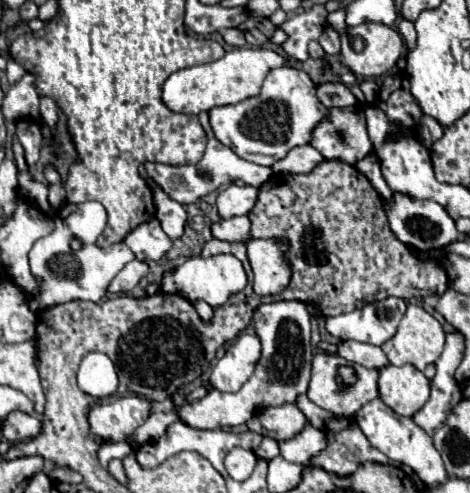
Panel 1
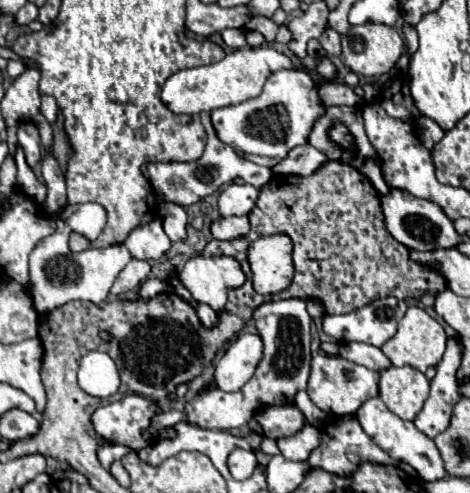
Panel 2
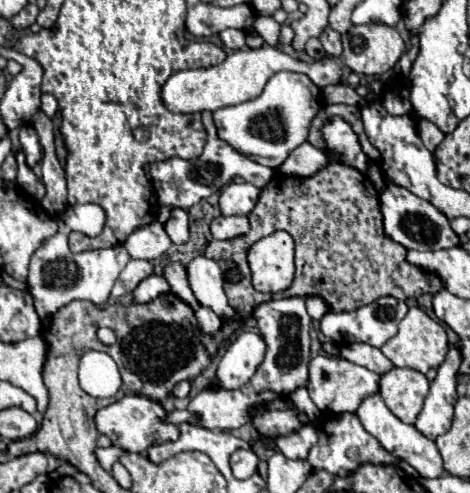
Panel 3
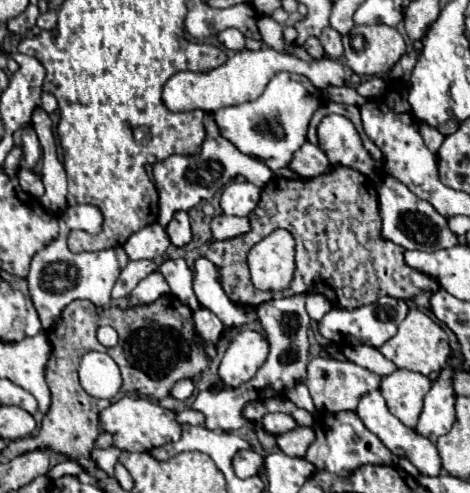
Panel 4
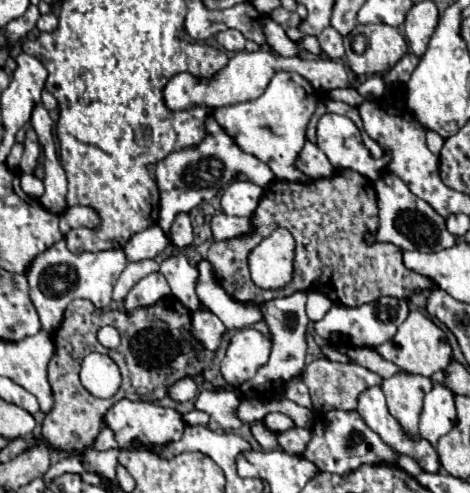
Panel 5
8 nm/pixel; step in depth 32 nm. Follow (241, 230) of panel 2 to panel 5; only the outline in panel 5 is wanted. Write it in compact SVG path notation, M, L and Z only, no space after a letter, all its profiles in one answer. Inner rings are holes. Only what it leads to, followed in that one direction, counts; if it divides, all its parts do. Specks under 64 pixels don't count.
M224 212L216 214L212 218L212 234L215 241L232 239L245 234L250 225L250 219L246 217L228 216Z

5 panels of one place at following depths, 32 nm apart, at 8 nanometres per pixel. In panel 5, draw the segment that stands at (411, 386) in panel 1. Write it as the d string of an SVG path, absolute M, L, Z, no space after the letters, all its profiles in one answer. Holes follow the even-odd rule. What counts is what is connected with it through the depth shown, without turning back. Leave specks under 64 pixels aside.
M398 372L382 380L382 392L388 402L388 410L394 418L400 418L404 430L418 436L418 420L422 412L422 398L432 388L432 380L420 374Z

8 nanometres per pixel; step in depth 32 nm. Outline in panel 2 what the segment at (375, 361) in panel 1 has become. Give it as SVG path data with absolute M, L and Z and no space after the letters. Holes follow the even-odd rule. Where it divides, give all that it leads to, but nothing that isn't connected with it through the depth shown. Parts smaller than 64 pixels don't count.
M346 342L346 344L340 344L340 354L342 354L342 358L346 358L354 364L366 366L370 370L376 370L376 372L390 366L390 360L384 356L384 352L372 344Z

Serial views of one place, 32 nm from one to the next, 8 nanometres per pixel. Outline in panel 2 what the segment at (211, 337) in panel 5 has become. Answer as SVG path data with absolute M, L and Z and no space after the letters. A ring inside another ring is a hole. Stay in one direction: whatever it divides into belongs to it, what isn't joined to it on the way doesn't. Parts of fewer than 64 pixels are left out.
M198 304L196 306L196 312L198 312L198 318L202 320L202 324L206 326L206 328L210 328L212 324L216 324L216 312L208 306L208 304Z

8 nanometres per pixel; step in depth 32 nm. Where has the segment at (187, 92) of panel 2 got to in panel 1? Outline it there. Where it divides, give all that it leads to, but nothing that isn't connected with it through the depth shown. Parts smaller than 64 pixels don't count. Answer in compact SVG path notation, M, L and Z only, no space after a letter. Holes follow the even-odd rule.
M234 48L226 52L220 60L174 72L164 84L162 98L172 112L184 114L198 114L214 106L238 104L240 100L258 96L264 76L278 66L286 66L286 60L270 48Z

